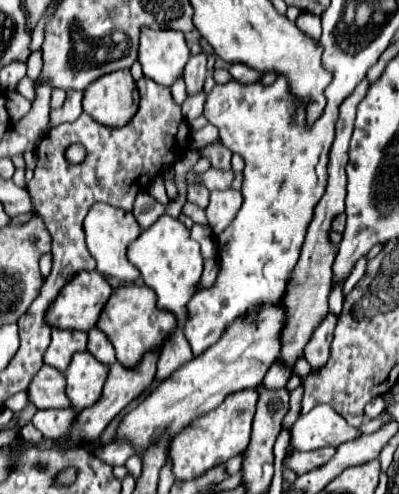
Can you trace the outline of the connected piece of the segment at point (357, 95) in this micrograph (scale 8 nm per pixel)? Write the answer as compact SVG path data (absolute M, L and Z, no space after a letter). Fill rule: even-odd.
M363 80L353 94L349 94L349 98L345 98L345 102L339 106L339 118L337 118L337 126L335 126L335 140L329 152L329 166L327 166L327 188L325 194L321 196L321 200L315 206L315 214L313 220L309 224L305 242L303 242L303 250L301 250L301 258L291 274L293 282L289 282L287 286L287 296L283 302L285 308L285 326L281 330L281 354L277 356L277 362L281 362L281 358L285 358L285 362L289 362L289 366L295 366L299 358L303 358L303 348L305 342L309 342L313 330L319 326L321 318L325 318L327 314L327 296L331 290L331 264L335 260L337 254L337 246L331 244L329 240L329 232L331 232L331 222L337 214L341 214L345 210L345 196L347 196L347 174L345 174L345 166L349 162L347 156L347 148L349 148L349 140L353 134L353 120L355 120L355 110L357 104L365 98L369 88L369 82Z

